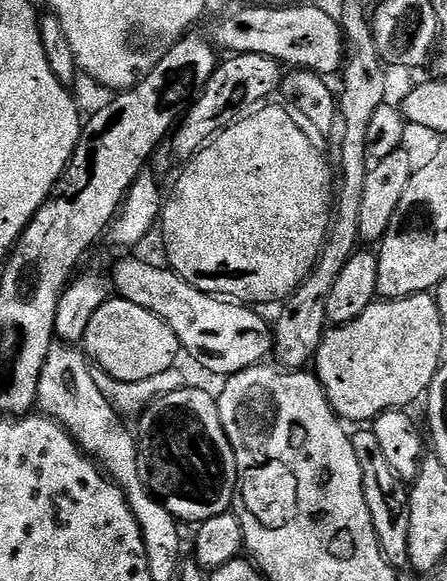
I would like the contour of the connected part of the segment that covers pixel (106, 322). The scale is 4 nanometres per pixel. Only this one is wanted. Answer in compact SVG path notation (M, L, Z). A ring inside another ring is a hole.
M119 296L109 297L102 308L90 316L90 328L86 328L82 346L87 357L117 384L150 380L150 376L158 376L158 372L173 369L175 356L182 350L174 332L161 318Z

